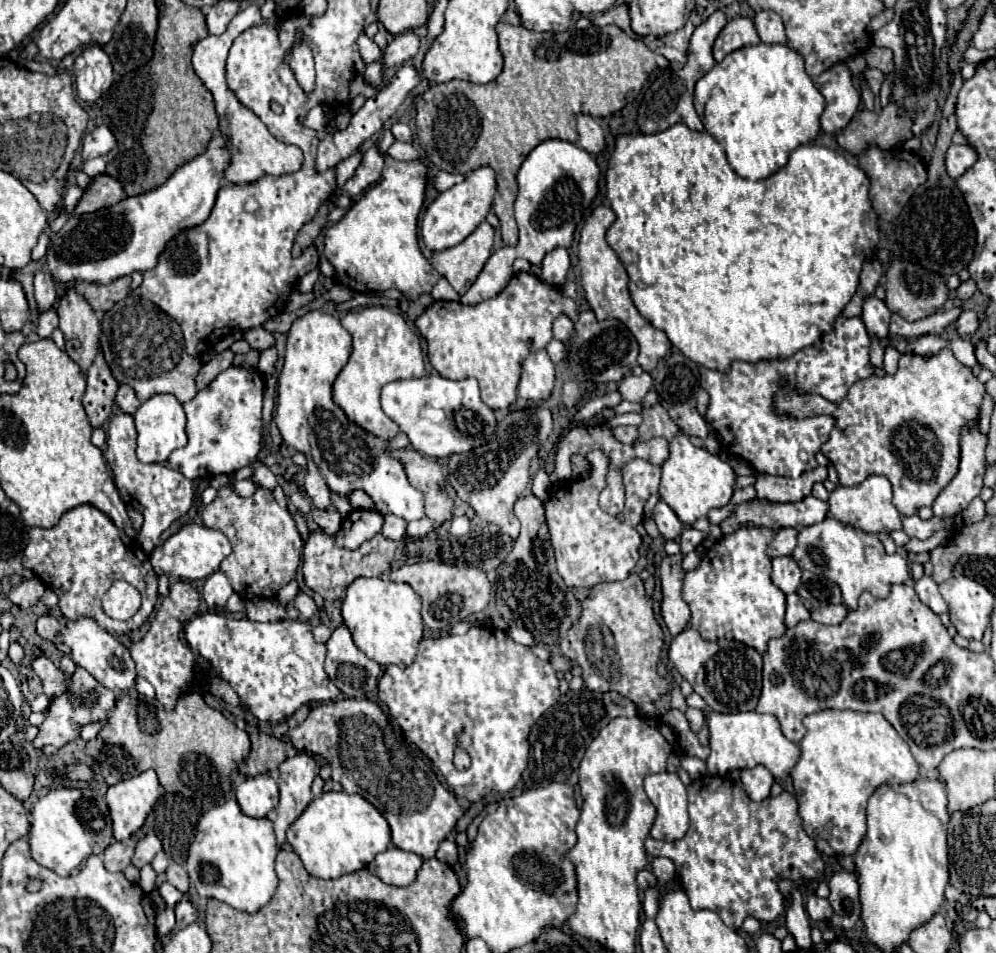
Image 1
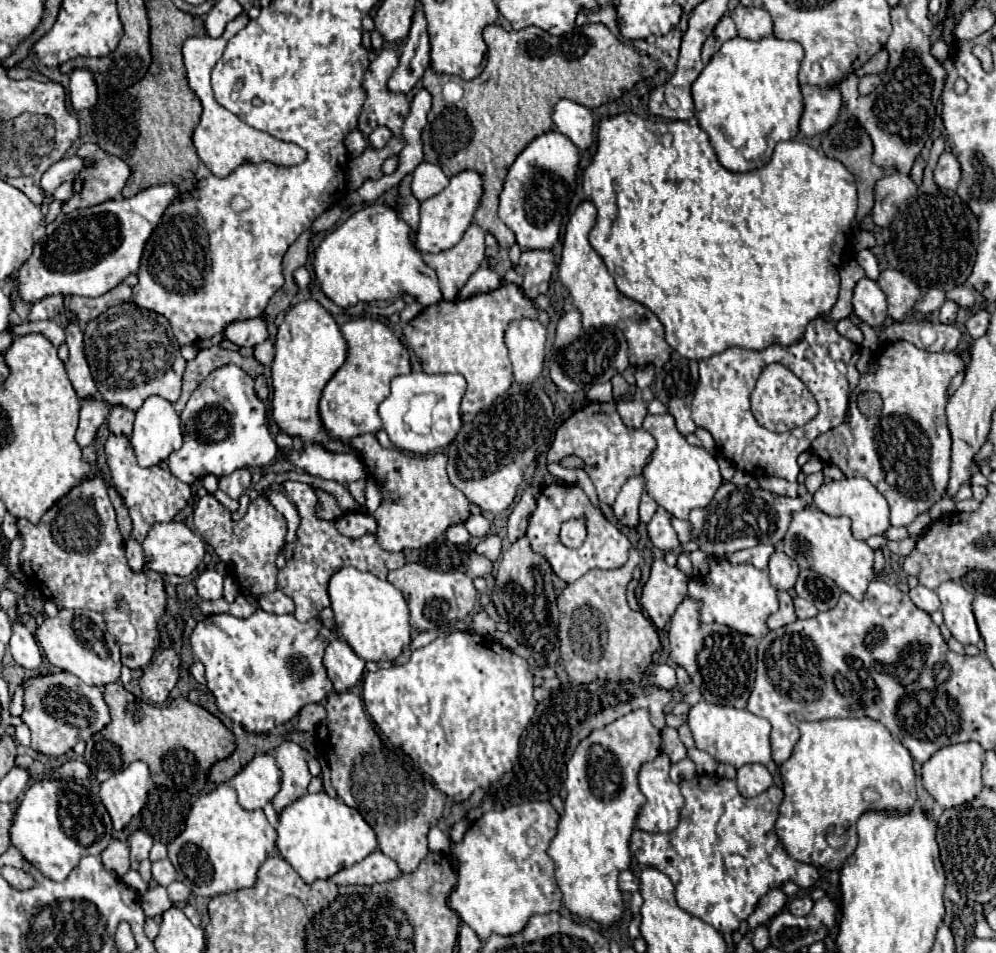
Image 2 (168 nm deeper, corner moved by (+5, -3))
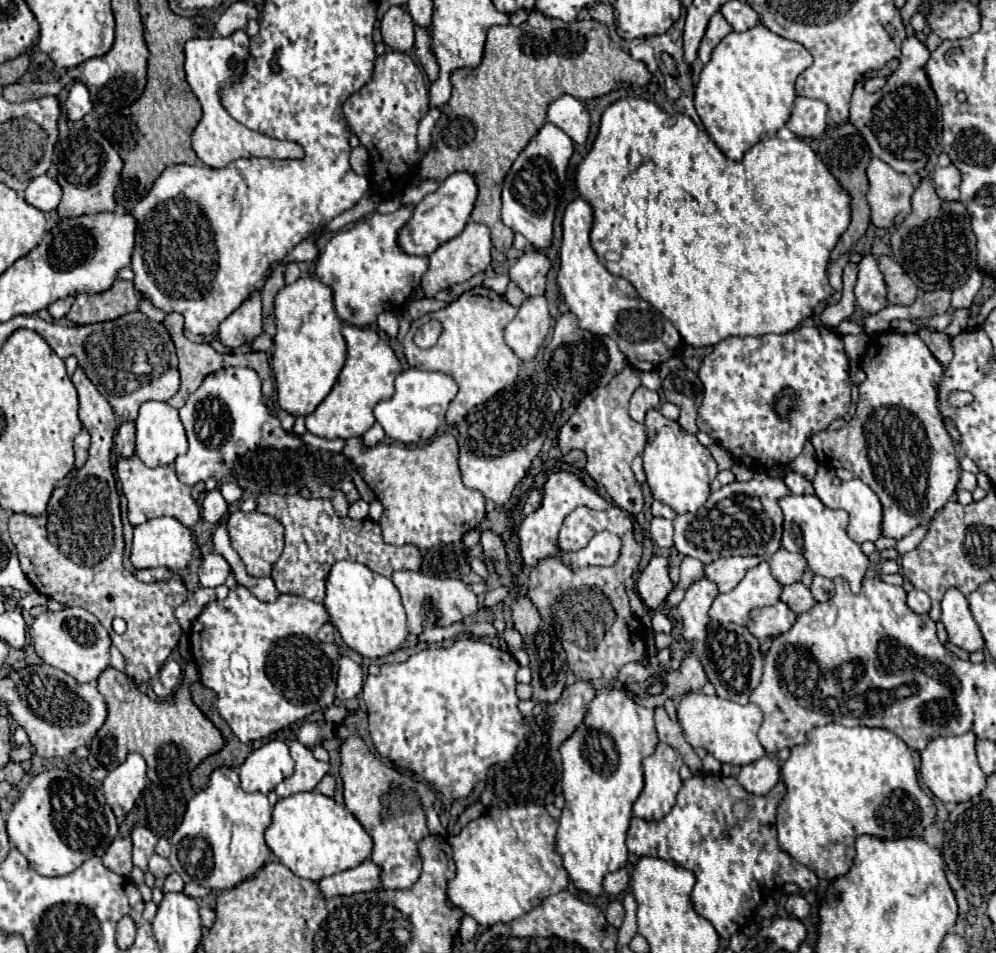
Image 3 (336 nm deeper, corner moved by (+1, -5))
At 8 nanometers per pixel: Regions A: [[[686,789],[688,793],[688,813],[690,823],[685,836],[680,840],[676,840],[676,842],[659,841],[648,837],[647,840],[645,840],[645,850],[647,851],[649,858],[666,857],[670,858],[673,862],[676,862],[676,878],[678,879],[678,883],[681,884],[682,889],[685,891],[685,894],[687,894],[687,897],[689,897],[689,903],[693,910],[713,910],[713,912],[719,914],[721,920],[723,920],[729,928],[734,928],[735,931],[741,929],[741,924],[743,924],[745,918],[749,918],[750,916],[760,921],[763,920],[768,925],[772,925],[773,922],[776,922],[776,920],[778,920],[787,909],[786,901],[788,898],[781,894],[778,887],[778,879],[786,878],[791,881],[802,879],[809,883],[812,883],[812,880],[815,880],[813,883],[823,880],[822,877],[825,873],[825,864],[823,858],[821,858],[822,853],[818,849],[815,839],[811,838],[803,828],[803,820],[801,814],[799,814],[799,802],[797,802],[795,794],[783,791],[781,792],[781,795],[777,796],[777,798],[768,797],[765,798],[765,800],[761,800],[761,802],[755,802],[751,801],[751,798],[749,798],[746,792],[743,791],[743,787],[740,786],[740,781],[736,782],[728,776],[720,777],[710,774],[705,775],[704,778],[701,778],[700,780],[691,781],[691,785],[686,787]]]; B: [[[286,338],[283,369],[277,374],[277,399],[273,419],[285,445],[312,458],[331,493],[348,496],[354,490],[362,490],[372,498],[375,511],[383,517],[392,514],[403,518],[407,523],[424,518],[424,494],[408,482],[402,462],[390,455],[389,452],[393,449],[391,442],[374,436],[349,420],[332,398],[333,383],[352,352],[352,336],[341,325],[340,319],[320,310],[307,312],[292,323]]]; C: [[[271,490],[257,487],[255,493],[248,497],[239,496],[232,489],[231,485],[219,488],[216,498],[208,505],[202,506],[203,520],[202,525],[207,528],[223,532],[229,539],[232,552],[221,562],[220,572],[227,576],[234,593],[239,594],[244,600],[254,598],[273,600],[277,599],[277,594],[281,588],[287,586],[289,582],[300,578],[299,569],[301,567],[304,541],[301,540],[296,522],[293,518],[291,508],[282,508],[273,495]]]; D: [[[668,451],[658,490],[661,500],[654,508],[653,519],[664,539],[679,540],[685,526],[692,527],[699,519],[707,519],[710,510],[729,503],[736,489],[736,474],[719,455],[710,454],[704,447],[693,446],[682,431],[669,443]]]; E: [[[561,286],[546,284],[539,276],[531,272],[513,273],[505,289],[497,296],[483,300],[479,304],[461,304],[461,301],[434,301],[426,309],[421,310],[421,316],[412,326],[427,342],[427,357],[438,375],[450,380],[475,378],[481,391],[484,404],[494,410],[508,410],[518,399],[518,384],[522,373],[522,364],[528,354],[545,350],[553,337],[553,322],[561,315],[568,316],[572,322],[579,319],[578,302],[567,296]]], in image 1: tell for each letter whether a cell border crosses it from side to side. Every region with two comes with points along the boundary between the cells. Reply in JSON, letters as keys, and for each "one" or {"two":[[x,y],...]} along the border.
{"A":"one","B":"one","C":"one","D":{"two":[[661,499],[674,511],[676,517],[684,526]]},"E":"one"}

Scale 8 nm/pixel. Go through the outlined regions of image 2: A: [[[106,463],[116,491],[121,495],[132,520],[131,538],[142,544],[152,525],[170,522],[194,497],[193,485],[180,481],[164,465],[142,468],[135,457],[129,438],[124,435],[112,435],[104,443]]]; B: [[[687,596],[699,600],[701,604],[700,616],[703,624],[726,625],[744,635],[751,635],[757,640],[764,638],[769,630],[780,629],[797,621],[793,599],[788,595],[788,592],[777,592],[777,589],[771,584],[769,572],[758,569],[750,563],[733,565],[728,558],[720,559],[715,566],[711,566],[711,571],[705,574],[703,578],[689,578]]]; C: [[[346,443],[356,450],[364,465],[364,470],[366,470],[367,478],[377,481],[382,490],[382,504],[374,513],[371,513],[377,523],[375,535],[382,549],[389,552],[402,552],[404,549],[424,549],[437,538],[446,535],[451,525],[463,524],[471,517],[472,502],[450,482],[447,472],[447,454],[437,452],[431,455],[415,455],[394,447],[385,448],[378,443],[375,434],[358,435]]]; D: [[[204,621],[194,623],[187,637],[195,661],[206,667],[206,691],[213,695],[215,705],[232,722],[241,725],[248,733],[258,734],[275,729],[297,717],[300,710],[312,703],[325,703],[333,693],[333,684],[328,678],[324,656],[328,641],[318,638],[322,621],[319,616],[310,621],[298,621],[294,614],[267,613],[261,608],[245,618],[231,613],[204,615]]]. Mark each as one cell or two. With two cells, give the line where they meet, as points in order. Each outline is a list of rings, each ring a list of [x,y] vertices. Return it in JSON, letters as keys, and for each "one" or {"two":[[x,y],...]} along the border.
{"A":"one","B":{"two":[[777,592],[778,607],[765,620],[765,624],[769,629]]},"C":"one","D":"one"}

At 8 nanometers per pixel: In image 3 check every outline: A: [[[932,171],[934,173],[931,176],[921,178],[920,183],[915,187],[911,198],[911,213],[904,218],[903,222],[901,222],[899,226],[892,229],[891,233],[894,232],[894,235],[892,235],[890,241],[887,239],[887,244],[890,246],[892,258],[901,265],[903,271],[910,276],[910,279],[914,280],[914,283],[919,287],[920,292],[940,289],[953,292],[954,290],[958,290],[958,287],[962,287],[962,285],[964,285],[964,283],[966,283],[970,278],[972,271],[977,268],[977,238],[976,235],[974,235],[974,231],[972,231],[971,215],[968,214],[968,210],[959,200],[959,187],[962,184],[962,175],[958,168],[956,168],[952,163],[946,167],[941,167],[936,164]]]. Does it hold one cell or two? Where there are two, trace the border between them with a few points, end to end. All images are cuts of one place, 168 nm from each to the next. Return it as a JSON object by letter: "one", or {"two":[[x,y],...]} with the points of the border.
{"A":{"two":[[931,176],[935,192],[941,198],[958,200]]}}

